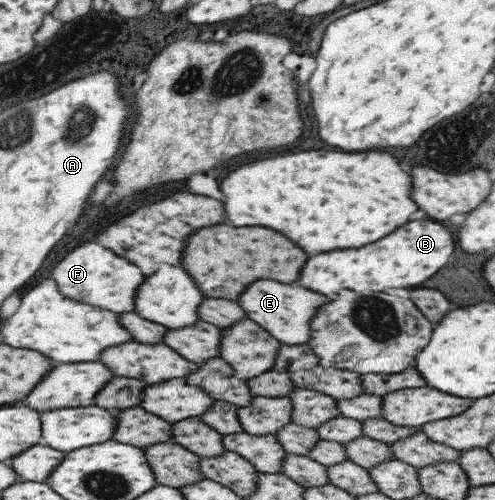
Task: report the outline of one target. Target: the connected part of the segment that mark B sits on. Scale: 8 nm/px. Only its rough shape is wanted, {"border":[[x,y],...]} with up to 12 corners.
{"border":[[406,222],[364,248],[308,258],[298,284],[326,296],[410,288],[454,238]]}

